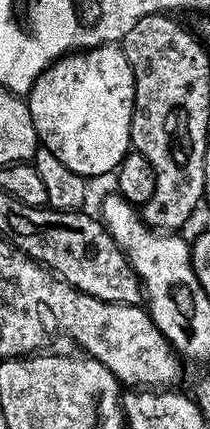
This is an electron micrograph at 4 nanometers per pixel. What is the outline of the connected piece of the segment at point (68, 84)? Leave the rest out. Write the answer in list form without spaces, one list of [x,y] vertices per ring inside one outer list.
[[[108,44],[92,46],[89,50],[80,50],[58,58],[33,84],[31,93],[25,101],[33,116],[33,128],[37,132],[42,149],[53,152],[65,168],[73,168],[80,176],[88,180],[110,175],[118,170],[123,157],[132,149],[131,121],[135,111],[135,81],[133,68],[125,56],[122,45]]]

